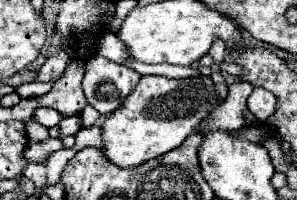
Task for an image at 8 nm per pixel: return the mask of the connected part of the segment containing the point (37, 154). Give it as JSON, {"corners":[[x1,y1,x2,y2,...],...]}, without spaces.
{"corners":[[51,137,51,139,43,141,43,143,29,141,29,145,27,145,27,149,25,149,25,159,27,159,27,161,35,161,35,163,39,163,39,161,43,161,49,153,59,151,59,149,63,149,61,139,53,139,53,137]]}

